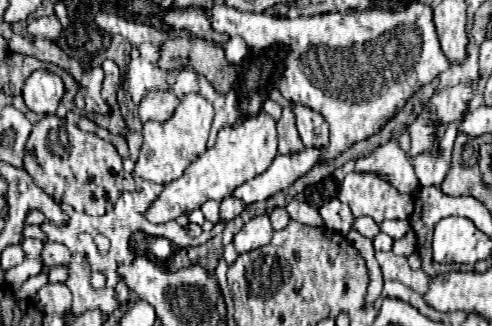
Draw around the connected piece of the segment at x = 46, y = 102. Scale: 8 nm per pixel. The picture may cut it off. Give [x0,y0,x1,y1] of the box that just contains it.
[22,70,64,114]

